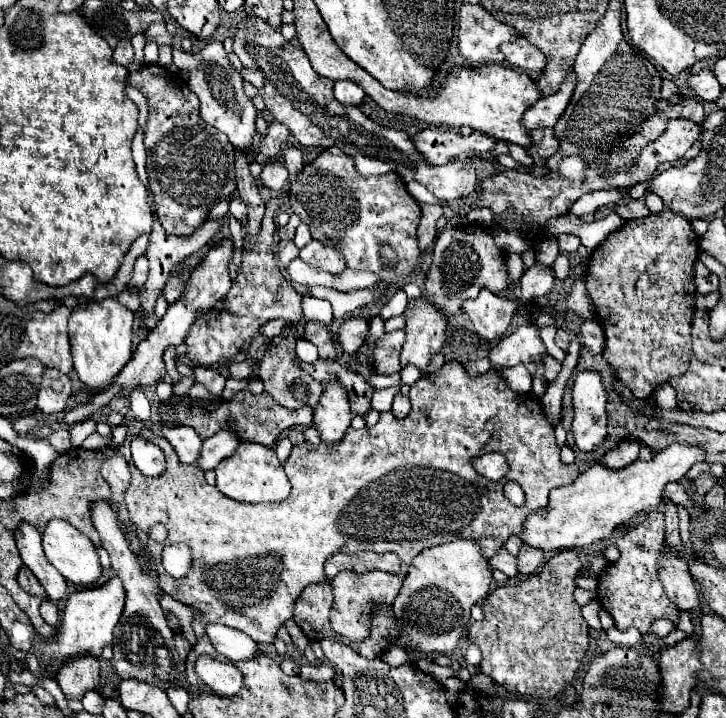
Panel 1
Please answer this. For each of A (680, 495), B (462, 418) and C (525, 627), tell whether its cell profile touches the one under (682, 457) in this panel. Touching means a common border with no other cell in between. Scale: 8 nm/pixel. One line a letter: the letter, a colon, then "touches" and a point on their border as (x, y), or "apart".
A: touches (669, 483)
B: touches (547, 501)
C: touches (561, 550)

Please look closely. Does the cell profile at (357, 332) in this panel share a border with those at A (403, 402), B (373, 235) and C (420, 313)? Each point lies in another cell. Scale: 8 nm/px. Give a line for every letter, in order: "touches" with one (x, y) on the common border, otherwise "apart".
A: apart
B: apart
C: apart

